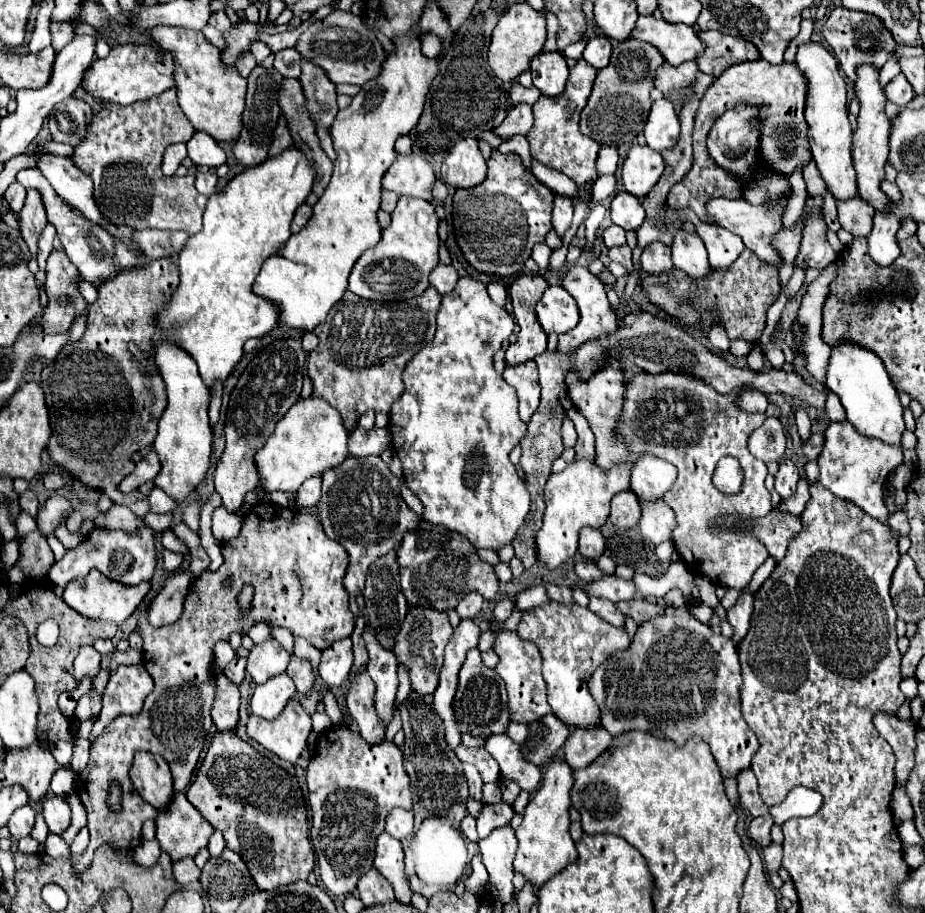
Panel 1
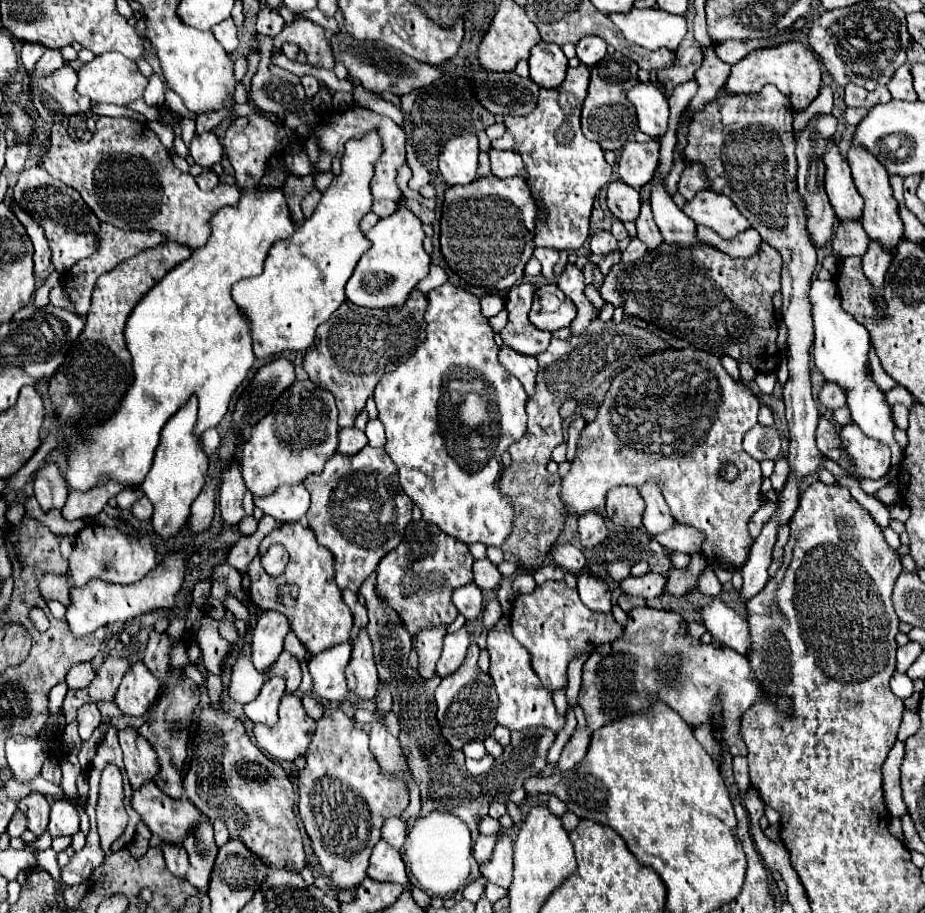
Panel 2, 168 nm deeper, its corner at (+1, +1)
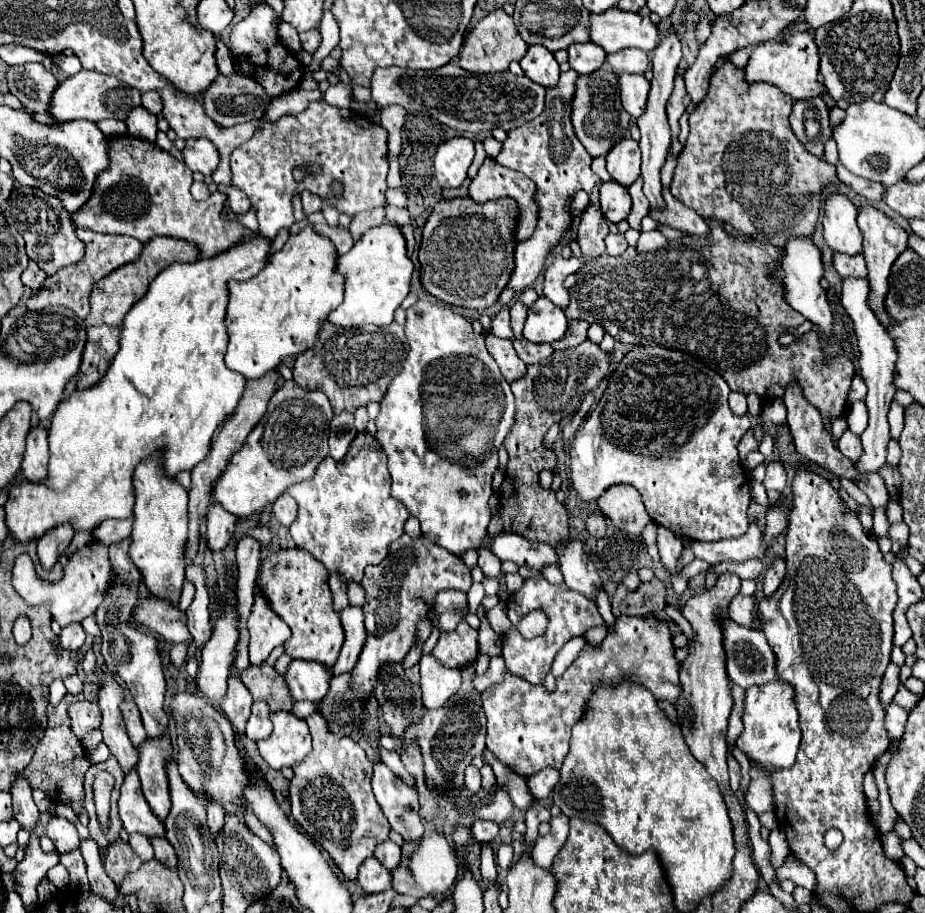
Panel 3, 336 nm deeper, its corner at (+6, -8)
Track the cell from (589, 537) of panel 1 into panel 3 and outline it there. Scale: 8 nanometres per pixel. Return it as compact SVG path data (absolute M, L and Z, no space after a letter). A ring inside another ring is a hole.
M596 510L588 520L586 520L586 532L592 538L602 538L606 534L606 518L602 516L600 510Z

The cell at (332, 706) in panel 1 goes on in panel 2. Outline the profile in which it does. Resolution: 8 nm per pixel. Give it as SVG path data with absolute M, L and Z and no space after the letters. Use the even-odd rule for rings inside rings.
M293 631L287 633L287 637L285 637L285 647L283 647L283 649L289 651L291 655L295 655L297 659L309 661L309 657L311 657L311 653L307 653L307 649L303 647L303 643L297 639L297 635L295 635Z

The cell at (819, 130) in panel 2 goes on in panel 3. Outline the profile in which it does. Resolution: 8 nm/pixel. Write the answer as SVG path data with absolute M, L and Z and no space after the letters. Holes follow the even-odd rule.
M820 96L806 102L794 102L790 126L810 154L818 158L824 156L824 146L832 138L832 126L828 122L828 108Z

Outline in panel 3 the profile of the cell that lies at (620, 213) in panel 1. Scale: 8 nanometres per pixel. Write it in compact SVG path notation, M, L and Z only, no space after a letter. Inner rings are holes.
M610 180L604 182L600 188L600 208L606 220L618 224L628 218L630 214L630 194L624 186L618 186L618 182Z

